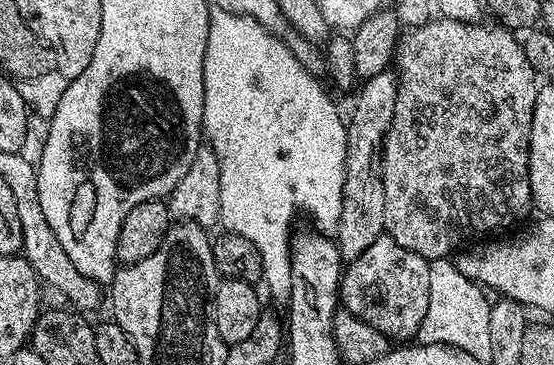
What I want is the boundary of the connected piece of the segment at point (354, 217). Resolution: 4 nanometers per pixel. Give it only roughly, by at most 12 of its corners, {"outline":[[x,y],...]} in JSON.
{"outline":[[397,75],[363,79],[347,119],[341,259],[385,233],[380,154]]}

